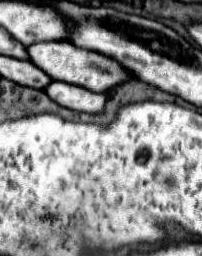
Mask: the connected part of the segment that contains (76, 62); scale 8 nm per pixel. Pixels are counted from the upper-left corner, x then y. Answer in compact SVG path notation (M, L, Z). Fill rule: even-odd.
M67 41L33 43L33 45L27 47L27 53L29 53L29 61L35 63L41 71L45 71L53 81L65 81L65 83L79 85L79 87L85 87L85 89L95 91L95 93L105 93L107 89L111 89L111 87L115 87L115 85L119 85L119 83L123 83L131 77L111 57L79 49L79 47L75 47L73 43L67 43Z

